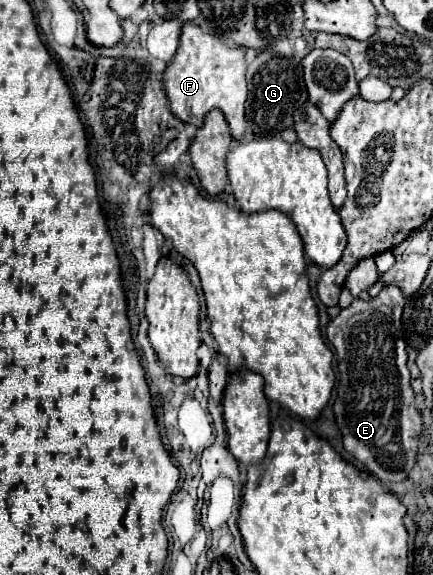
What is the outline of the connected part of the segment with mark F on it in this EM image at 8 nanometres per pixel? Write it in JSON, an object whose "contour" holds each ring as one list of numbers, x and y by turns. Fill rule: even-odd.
{"contour":[[187,23,181,31,181,45,177,55,165,69,163,85,169,101,169,109,183,121,195,127,203,127,205,115,211,109,223,111,231,125,231,135,241,141,247,129,245,119,245,101,247,101,247,59,245,47,229,47,217,35,207,33,205,29]]}

